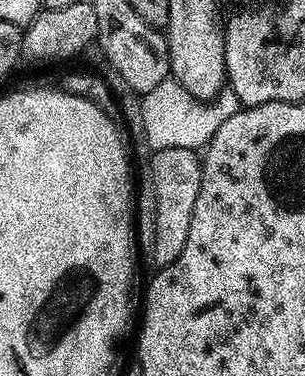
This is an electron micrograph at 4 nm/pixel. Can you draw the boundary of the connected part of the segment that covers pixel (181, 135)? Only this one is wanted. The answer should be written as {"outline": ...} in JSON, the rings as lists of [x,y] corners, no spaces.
{"outline":[[[167,79],[145,93],[141,107],[144,141],[151,150],[184,147],[198,151],[209,145],[224,119],[238,112],[240,102],[233,91],[219,92],[213,99],[194,97],[178,81]]]}

